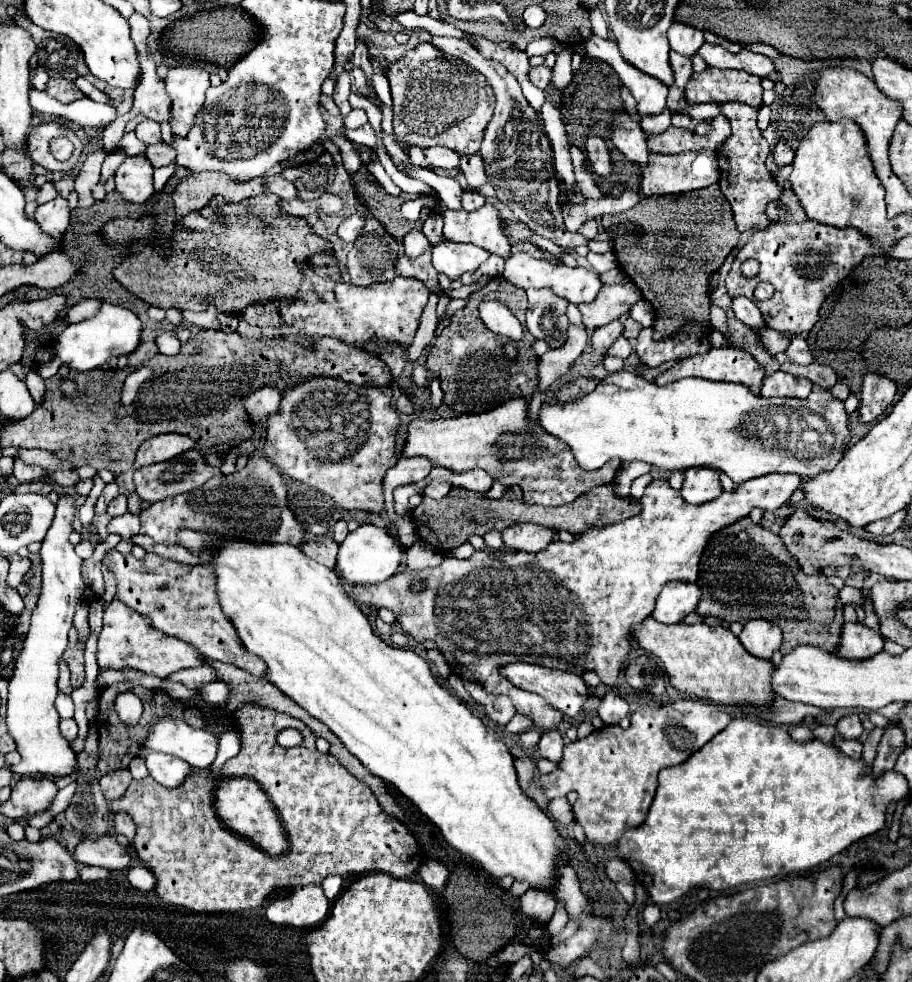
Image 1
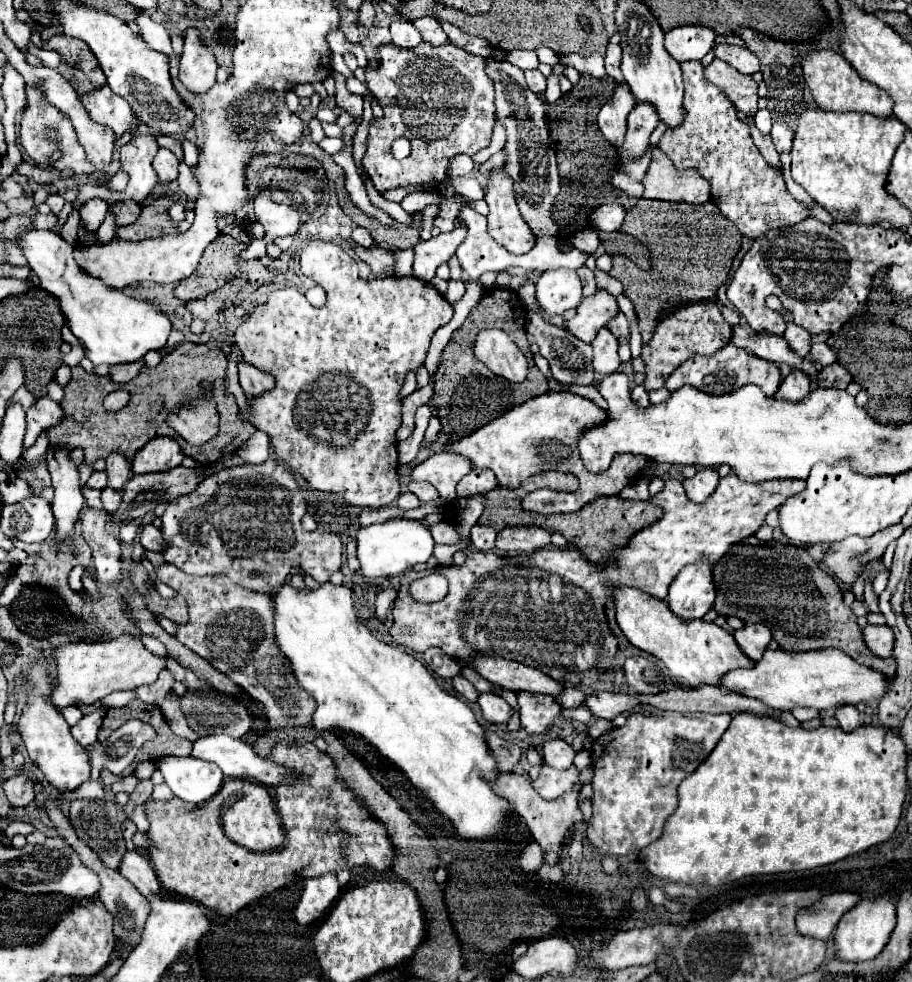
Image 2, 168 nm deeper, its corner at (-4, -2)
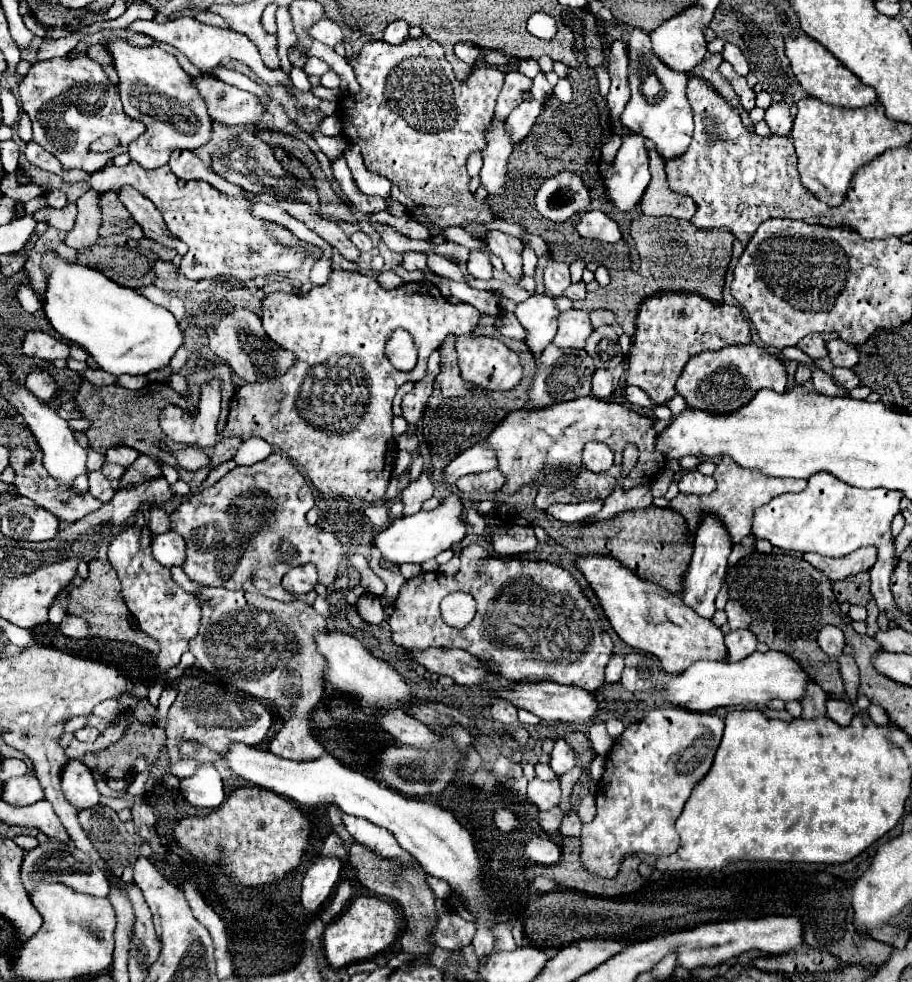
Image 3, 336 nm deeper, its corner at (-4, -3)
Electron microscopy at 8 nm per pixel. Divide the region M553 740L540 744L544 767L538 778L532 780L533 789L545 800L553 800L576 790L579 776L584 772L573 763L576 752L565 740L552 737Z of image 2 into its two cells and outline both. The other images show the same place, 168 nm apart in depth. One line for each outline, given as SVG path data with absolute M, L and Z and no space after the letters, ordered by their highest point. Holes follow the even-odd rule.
M556 736L552 738L553 740L545 742L543 746L540 744L543 764L554 770L567 770L574 764L576 752L569 742L560 740Z
M575 764L569 766L567 770L554 770L550 766L544 765L538 778L532 780L533 789L545 800L553 800L576 790L579 776L584 772L579 770Z

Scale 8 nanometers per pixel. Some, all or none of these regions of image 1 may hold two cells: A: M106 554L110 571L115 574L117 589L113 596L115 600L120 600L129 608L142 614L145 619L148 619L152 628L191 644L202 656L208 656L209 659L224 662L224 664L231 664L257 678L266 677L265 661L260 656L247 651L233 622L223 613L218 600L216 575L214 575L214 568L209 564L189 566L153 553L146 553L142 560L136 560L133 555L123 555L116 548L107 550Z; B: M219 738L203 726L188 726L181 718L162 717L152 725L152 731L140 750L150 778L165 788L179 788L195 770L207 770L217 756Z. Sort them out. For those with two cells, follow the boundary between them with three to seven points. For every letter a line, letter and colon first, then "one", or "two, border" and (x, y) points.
A: one
B: two, border (145, 758), (151, 751), (166, 752), (184, 759), (195, 769)

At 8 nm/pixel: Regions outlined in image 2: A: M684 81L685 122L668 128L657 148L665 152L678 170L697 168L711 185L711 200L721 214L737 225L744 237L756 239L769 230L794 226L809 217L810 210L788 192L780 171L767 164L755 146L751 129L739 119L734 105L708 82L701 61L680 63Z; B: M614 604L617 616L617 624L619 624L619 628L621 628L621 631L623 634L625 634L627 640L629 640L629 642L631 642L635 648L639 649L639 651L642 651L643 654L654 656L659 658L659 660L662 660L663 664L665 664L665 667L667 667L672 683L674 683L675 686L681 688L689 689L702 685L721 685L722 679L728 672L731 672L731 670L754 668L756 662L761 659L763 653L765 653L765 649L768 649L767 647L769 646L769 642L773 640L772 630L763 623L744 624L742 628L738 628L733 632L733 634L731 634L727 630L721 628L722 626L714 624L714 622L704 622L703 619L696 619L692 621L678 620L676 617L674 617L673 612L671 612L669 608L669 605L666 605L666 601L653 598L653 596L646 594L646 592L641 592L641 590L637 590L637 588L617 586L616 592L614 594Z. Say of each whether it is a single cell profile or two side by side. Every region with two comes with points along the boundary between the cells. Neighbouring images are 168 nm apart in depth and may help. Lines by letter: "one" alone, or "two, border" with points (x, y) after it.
A: one
B: two, border (733, 634), (734, 641), (738, 647), (755, 662)

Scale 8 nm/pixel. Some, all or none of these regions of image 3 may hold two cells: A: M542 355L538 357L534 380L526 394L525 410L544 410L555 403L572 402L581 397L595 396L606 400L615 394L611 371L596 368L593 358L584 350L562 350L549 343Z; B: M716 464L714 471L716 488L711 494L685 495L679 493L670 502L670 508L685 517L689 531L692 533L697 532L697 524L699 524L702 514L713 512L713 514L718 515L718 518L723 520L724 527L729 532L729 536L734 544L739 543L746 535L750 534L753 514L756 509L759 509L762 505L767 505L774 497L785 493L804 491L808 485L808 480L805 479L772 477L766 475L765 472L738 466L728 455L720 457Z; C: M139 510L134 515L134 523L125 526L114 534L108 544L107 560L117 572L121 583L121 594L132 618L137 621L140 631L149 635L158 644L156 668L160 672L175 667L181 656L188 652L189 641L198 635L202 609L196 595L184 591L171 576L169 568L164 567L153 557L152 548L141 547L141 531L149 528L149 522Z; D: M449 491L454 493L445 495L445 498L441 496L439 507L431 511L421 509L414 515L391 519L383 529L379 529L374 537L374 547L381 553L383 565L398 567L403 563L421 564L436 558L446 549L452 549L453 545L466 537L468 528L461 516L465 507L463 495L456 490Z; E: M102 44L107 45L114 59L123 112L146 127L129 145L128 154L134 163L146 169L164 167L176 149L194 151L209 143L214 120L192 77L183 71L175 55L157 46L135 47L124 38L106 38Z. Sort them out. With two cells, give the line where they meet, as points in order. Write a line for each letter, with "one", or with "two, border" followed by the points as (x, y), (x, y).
A: two, border (595, 367), (590, 380), (590, 392), (592, 395)
B: one
C: one
D: one
E: one

